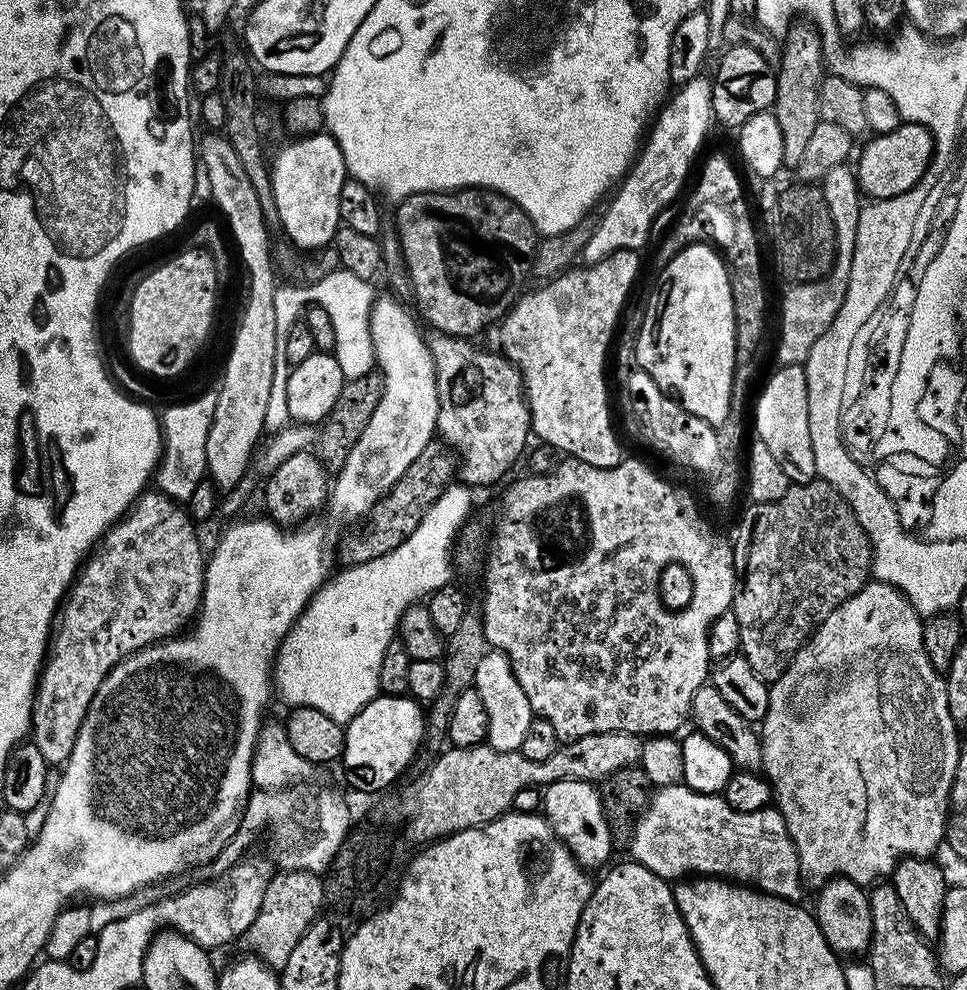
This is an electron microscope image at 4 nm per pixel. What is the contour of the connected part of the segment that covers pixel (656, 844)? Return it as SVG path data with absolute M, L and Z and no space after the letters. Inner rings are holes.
M682 782L657 787L649 795L648 805L632 825L631 844L631 859L669 882L676 882L695 874L700 878L723 878L761 892L769 892L771 896L783 900L803 901L806 880L800 874L796 847L786 830L782 814L772 806L750 814L742 814L729 806L720 794L707 796L690 790Z

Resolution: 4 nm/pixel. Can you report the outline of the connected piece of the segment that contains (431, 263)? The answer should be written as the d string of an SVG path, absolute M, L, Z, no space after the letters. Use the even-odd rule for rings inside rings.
M462 188L454 192L415 192L395 207L394 231L408 267L410 292L416 295L419 315L422 320L424 315L429 329L448 336L472 338L475 332L496 319L499 321L513 307L521 291L520 283L528 272L530 276L530 265L538 247L538 233L532 219L513 200L483 188Z

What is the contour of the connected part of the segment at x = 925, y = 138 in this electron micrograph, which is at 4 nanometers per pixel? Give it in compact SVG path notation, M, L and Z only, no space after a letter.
M902 122L890 134L873 135L872 141L860 152L860 161L854 164L860 191L869 201L889 200L906 194L926 174L928 164L934 159L932 132L921 124Z

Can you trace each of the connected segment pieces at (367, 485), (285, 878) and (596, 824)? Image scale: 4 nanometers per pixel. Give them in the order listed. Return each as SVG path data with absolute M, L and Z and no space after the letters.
M377 295L372 304L370 338L378 371L384 378L384 389L370 422L366 422L366 430L362 430L362 438L358 438L354 450L350 450L346 462L340 467L340 471L335 473L330 484L326 513L328 512L330 519L337 520L340 524L351 525L369 515L377 500L387 494L398 481L404 479L410 462L414 462L414 458L418 458L418 454L422 454L422 450L426 450L428 443L437 435L436 419L440 403L436 385L436 364L432 361L425 333L422 334L416 329L417 317L413 316L404 309L402 301L395 300L392 296Z
M290 868L282 870L282 873L273 873L271 884L267 887L266 896L263 899L263 905L259 910L258 917L248 928L246 936L264 936L264 944L270 944L270 957L266 962L268 966L274 970L282 970L289 961L290 953L298 944L299 938L307 930L312 921L317 919L320 906L326 897L326 884L321 878L310 868Z
M563 780L547 785L542 792L542 815L552 828L553 835L567 849L567 855L575 860L581 869L603 869L613 859L612 828L608 825L599 791L589 781Z

